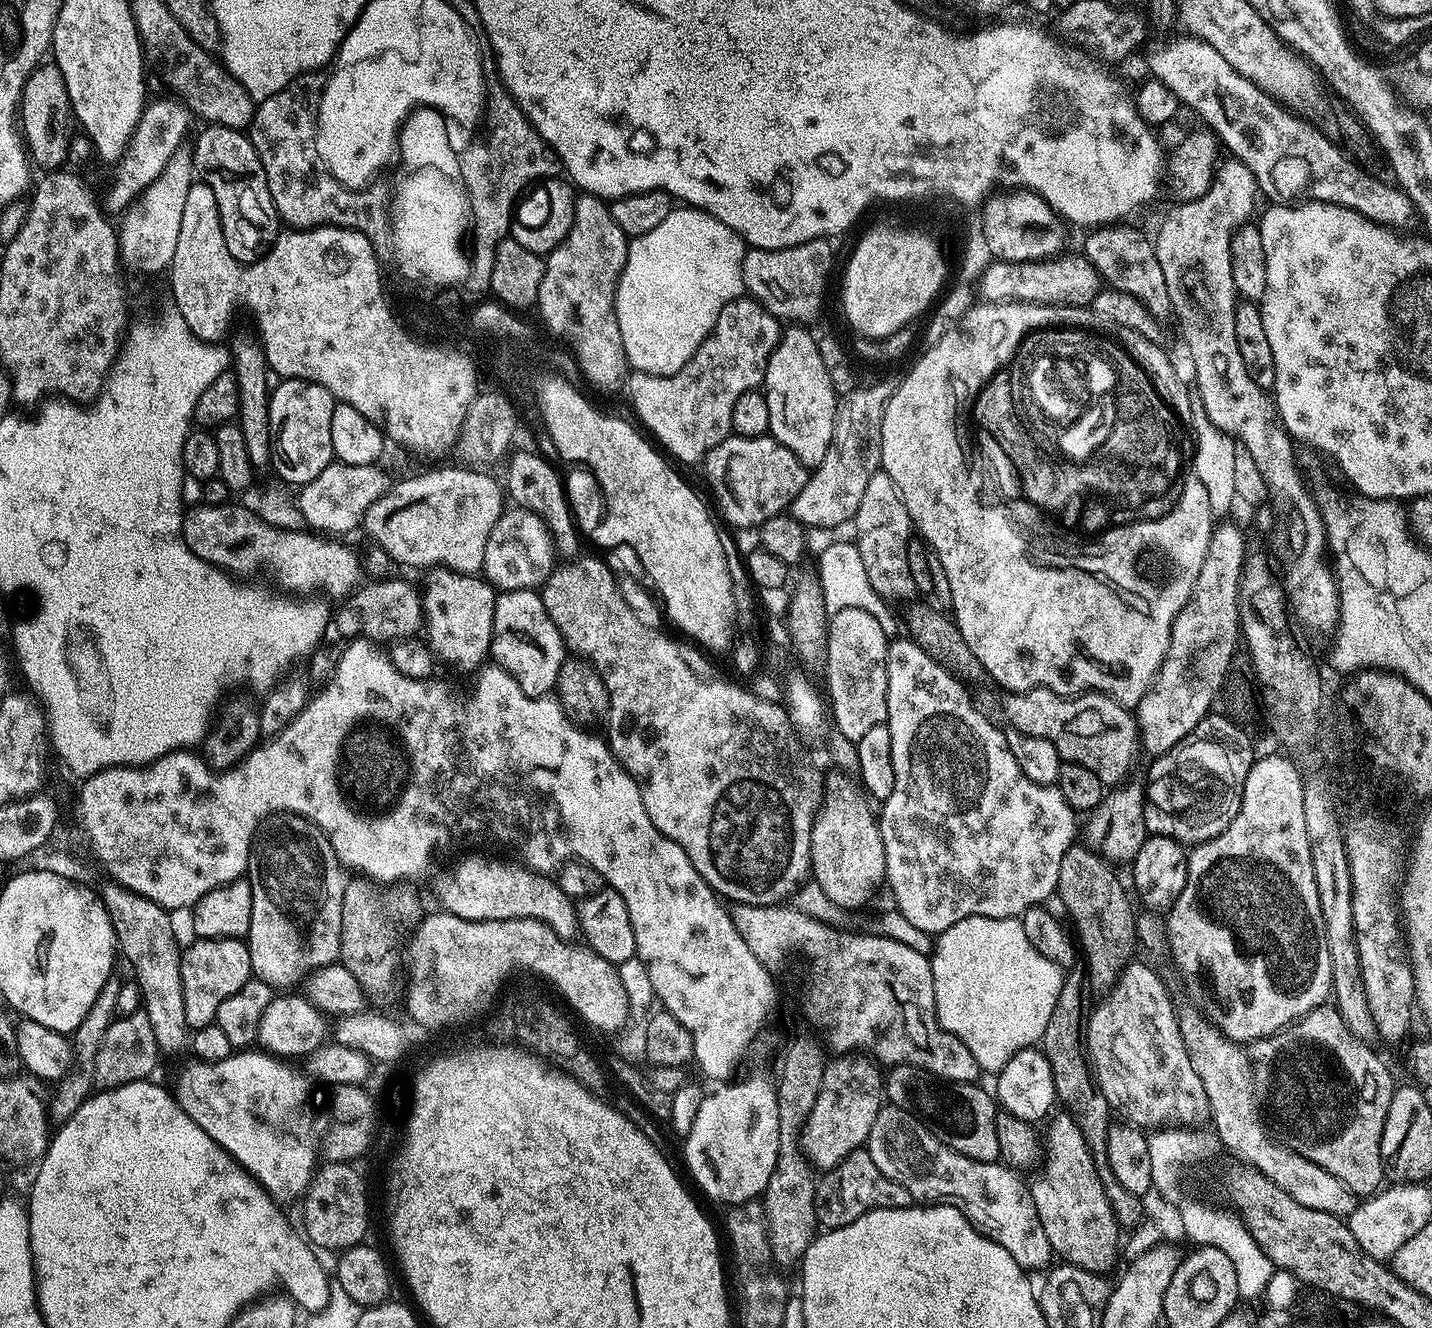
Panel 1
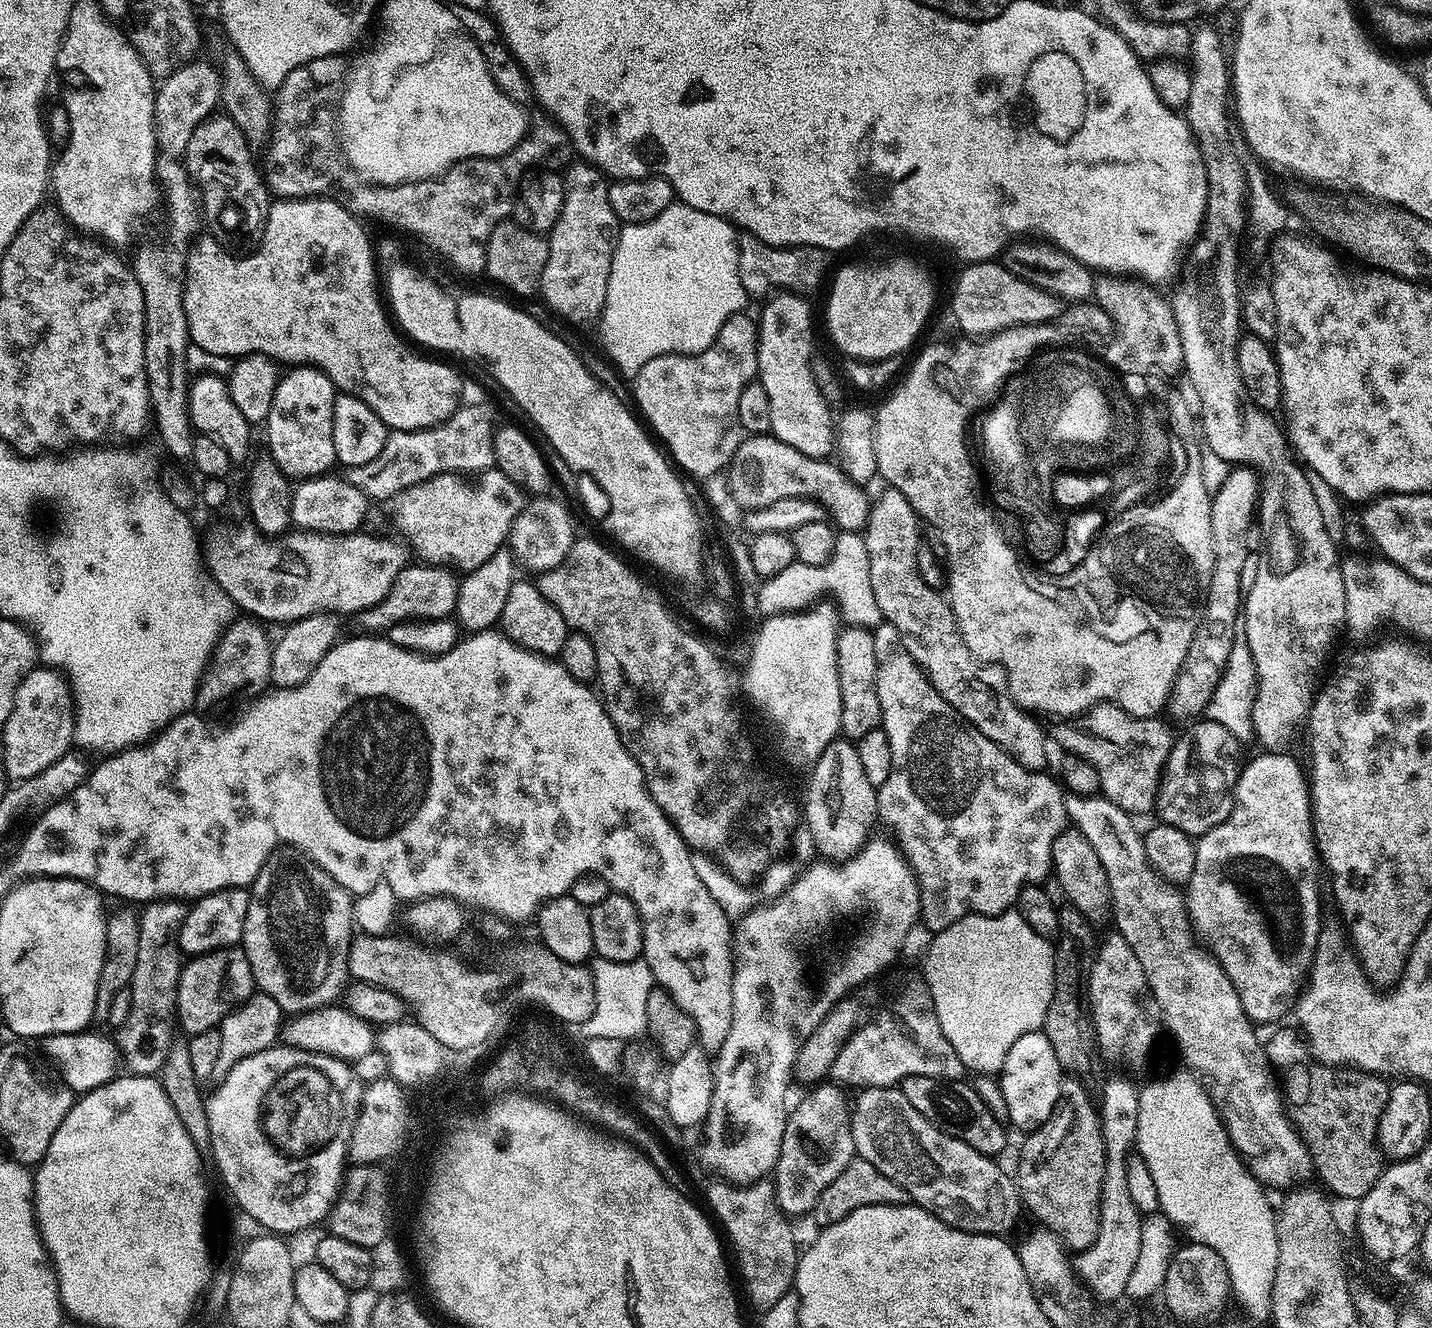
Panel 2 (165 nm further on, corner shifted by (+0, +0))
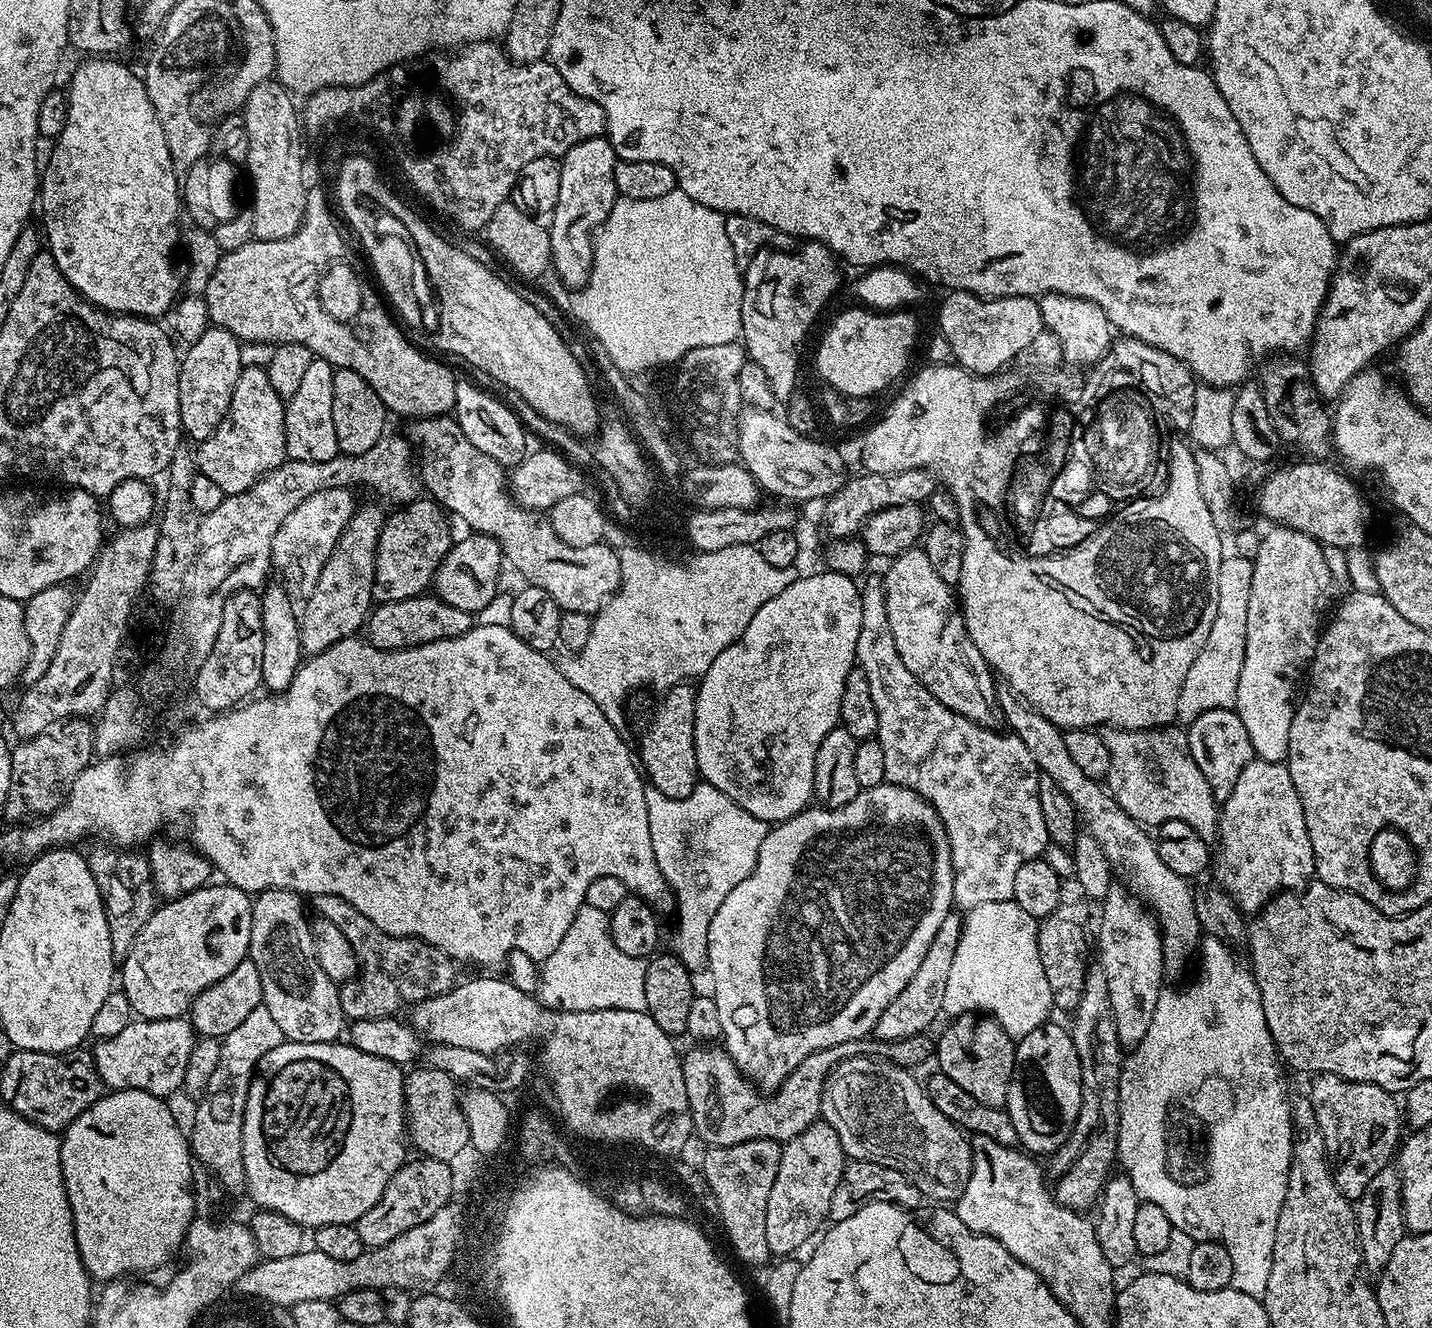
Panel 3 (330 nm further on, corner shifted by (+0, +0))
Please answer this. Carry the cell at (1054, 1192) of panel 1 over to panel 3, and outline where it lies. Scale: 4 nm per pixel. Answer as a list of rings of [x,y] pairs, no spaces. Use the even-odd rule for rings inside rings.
[[[1089,967],[1082,998],[1070,1019],[1072,1041],[1074,1050],[1078,1050],[1082,1074],[1082,1102],[1070,1138],[1066,1138],[1059,1150],[1051,1153],[1052,1165],[1047,1165],[1046,1172],[1049,1177],[1060,1176],[1060,1181],[1054,1184],[1057,1202],[1070,1210],[1083,1213],[1088,1210],[1084,1208],[1091,1204],[1093,1207],[1099,1201],[1104,1184],[1117,1163],[1116,1143],[1120,1125],[1122,1049],[1110,1010],[1110,990],[1106,990],[1106,974],[1100,967]]]

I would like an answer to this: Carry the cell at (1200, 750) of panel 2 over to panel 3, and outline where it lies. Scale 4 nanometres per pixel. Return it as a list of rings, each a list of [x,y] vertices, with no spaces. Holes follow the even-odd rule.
[[[1231,708],[1206,710],[1206,714],[1202,714],[1197,720],[1187,725],[1186,731],[1190,754],[1194,758],[1194,762],[1198,762],[1198,770],[1202,770],[1202,774],[1206,774],[1206,782],[1210,784],[1214,798],[1217,802],[1230,798],[1235,784],[1238,783],[1238,774],[1242,774],[1242,770],[1254,759],[1250,746],[1250,734],[1246,734],[1246,726],[1242,726],[1242,718],[1238,718],[1236,711]]]

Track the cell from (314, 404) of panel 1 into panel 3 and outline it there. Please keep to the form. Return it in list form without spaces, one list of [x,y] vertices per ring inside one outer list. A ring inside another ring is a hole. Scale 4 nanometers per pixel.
[[[313,358],[294,396],[284,405],[284,433],[287,459],[302,462],[330,462],[341,455],[338,434],[334,434],[334,374],[330,362]]]

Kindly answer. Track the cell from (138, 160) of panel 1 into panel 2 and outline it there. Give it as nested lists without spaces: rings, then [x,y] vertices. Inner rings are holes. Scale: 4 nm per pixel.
[[[196,58],[187,61],[165,77],[157,87],[155,96],[155,134],[159,151],[173,158],[183,155],[190,135],[197,126],[217,109],[221,103],[222,78],[219,69]]]

